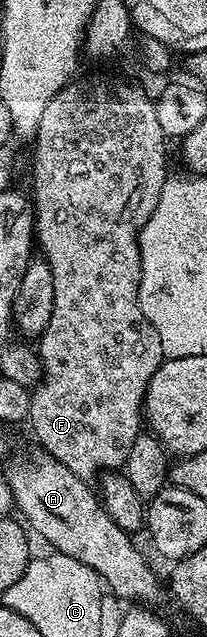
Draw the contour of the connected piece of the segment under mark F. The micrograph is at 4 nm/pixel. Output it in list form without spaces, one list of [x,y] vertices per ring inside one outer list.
[[[89,77],[86,81],[70,80],[47,103],[43,115],[39,119],[33,145],[33,193],[31,204],[35,214],[35,237],[45,248],[43,259],[51,267],[51,275],[55,275],[55,307],[51,307],[51,323],[41,332],[39,338],[39,356],[44,373],[43,380],[32,390],[29,398],[29,415],[27,425],[33,428],[37,436],[36,444],[50,453],[67,471],[75,471],[75,475],[86,479],[96,478],[110,471],[117,471],[124,466],[127,455],[131,455],[131,447],[135,447],[135,439],[143,431],[143,406],[145,392],[151,383],[151,375],[166,360],[163,343],[159,343],[159,334],[155,327],[147,323],[137,298],[137,282],[141,280],[141,252],[139,237],[141,228],[151,219],[155,207],[159,203],[161,188],[167,176],[165,170],[165,144],[167,138],[163,127],[159,127],[159,119],[155,116],[154,98],[148,97],[137,85],[129,81],[120,81],[117,77]]]

